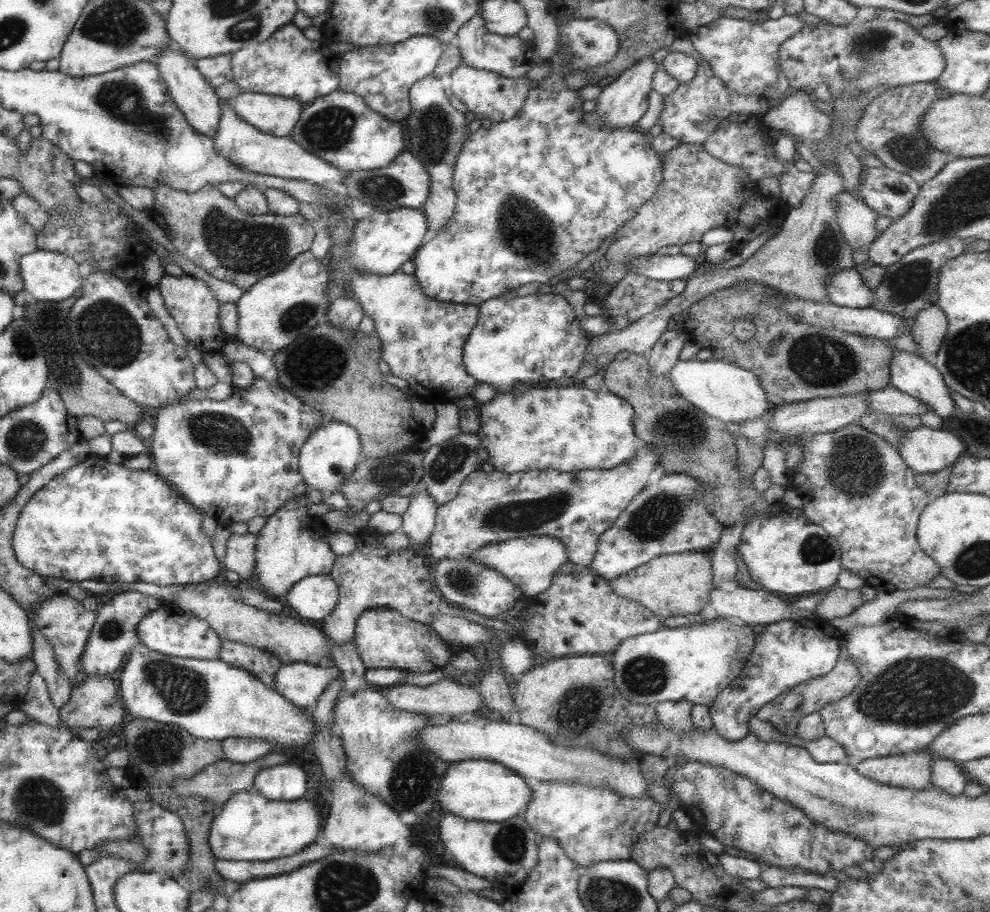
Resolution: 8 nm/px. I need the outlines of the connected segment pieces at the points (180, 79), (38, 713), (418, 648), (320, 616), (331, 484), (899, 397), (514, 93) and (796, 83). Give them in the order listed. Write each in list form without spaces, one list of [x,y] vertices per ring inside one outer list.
[[[170,43],[160,53],[154,63],[158,65],[170,98],[196,132],[213,138],[216,136],[222,109],[222,100],[216,94],[215,88],[206,82],[204,75],[197,69],[194,62],[190,62],[182,54],[178,54],[170,47]]]
[[[34,673],[29,680],[28,692],[20,709],[28,718],[46,726],[66,725],[60,718],[60,712],[49,697],[48,686],[42,676]]]
[[[376,607],[360,614],[355,626],[356,650],[367,669],[395,668],[412,673],[428,673],[444,668],[458,650],[445,644],[428,624],[404,618],[398,611]]]
[[[330,575],[307,576],[286,593],[288,607],[306,620],[324,620],[336,607],[339,590]]]
[[[326,422],[316,428],[300,447],[299,473],[308,488],[314,488],[323,494],[334,494],[342,482],[350,478],[356,464],[360,464],[363,458],[360,435],[355,428],[344,422]]]
[[[892,386],[869,392],[867,414],[919,416],[928,412],[931,410],[926,404]]]
[[[463,64],[454,69],[445,80],[445,86],[468,108],[473,118],[479,120],[486,118],[493,123],[502,123],[509,118],[514,118],[524,104],[531,86],[527,76],[504,78],[492,71],[478,70]]]
[[[874,17],[871,20],[840,26],[829,24],[824,20],[815,26],[804,24],[801,32],[792,34],[780,45],[779,66],[788,79],[788,92],[800,89],[812,92],[818,84],[826,82],[831,95],[836,98],[852,95],[856,91],[868,92],[880,84],[890,86],[895,91],[906,85],[932,83],[942,74],[946,62],[938,43],[926,40],[910,23],[899,19],[882,20]]]

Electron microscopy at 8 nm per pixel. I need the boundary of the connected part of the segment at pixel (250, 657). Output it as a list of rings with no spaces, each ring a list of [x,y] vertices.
[[[222,639],[220,660],[234,667],[240,667],[255,675],[266,686],[274,686],[274,678],[280,666],[286,664],[274,653],[240,642]]]

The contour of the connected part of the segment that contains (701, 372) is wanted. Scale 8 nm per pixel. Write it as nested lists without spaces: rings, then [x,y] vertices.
[[[696,358],[678,361],[667,375],[674,389],[689,404],[723,423],[750,422],[774,410],[758,376],[752,371],[728,364],[726,361]]]

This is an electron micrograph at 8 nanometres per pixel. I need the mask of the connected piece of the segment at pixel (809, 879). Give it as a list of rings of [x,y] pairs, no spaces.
[[[764,867],[759,879],[766,884],[768,888],[779,888],[784,886],[798,886],[800,888],[818,888],[834,892],[839,886],[839,881],[830,874],[812,875],[806,870],[796,868],[776,868]]]

